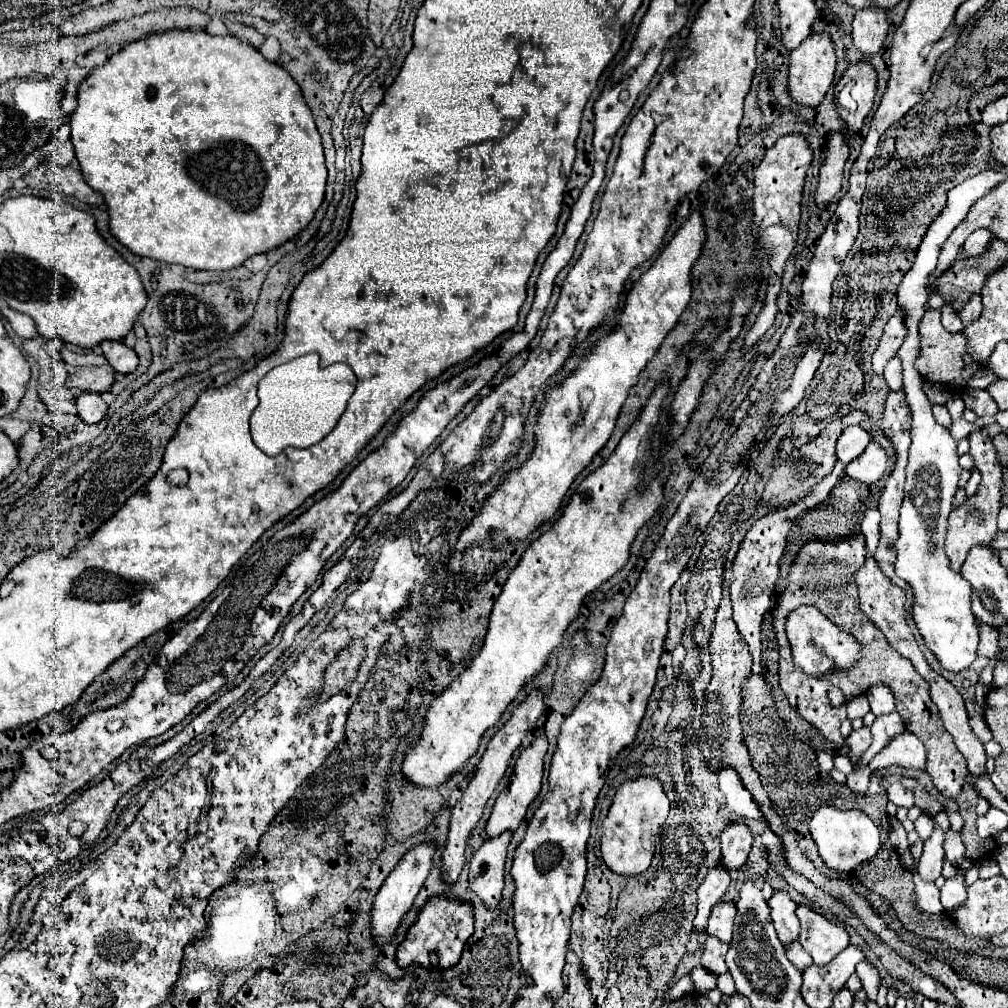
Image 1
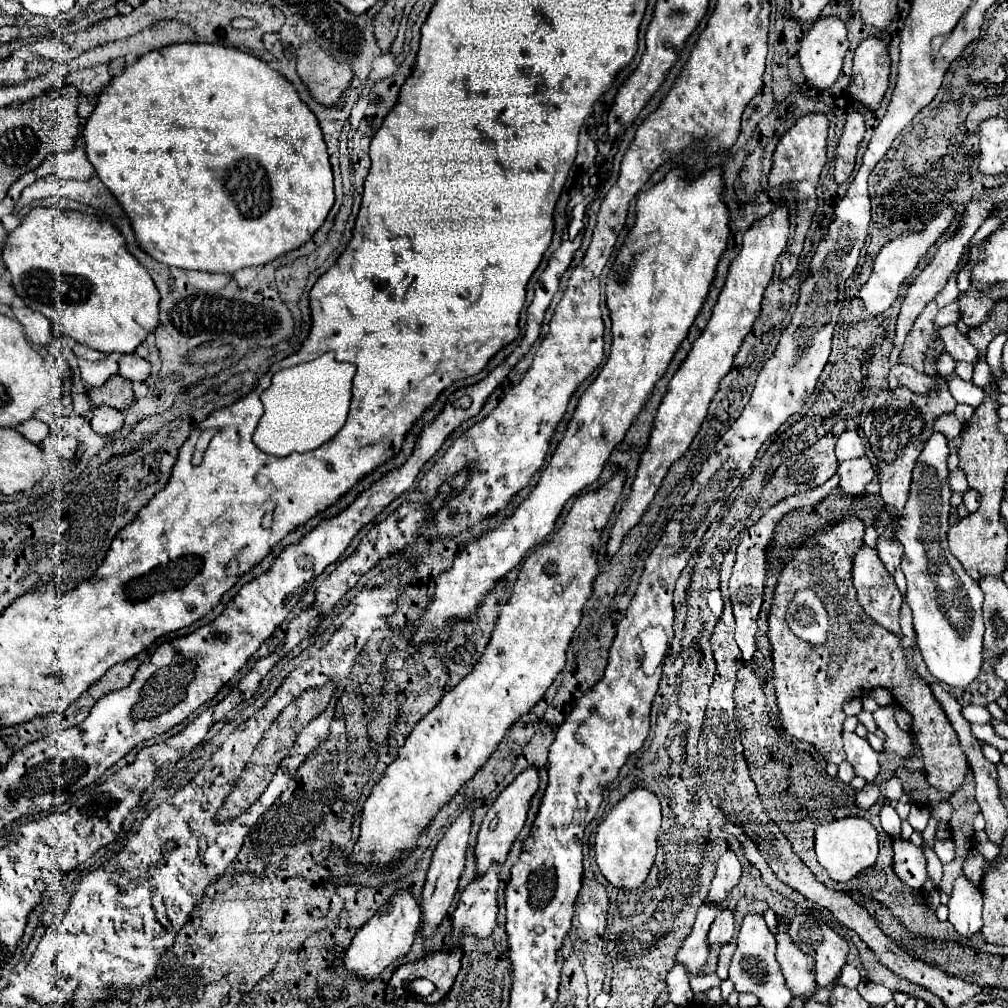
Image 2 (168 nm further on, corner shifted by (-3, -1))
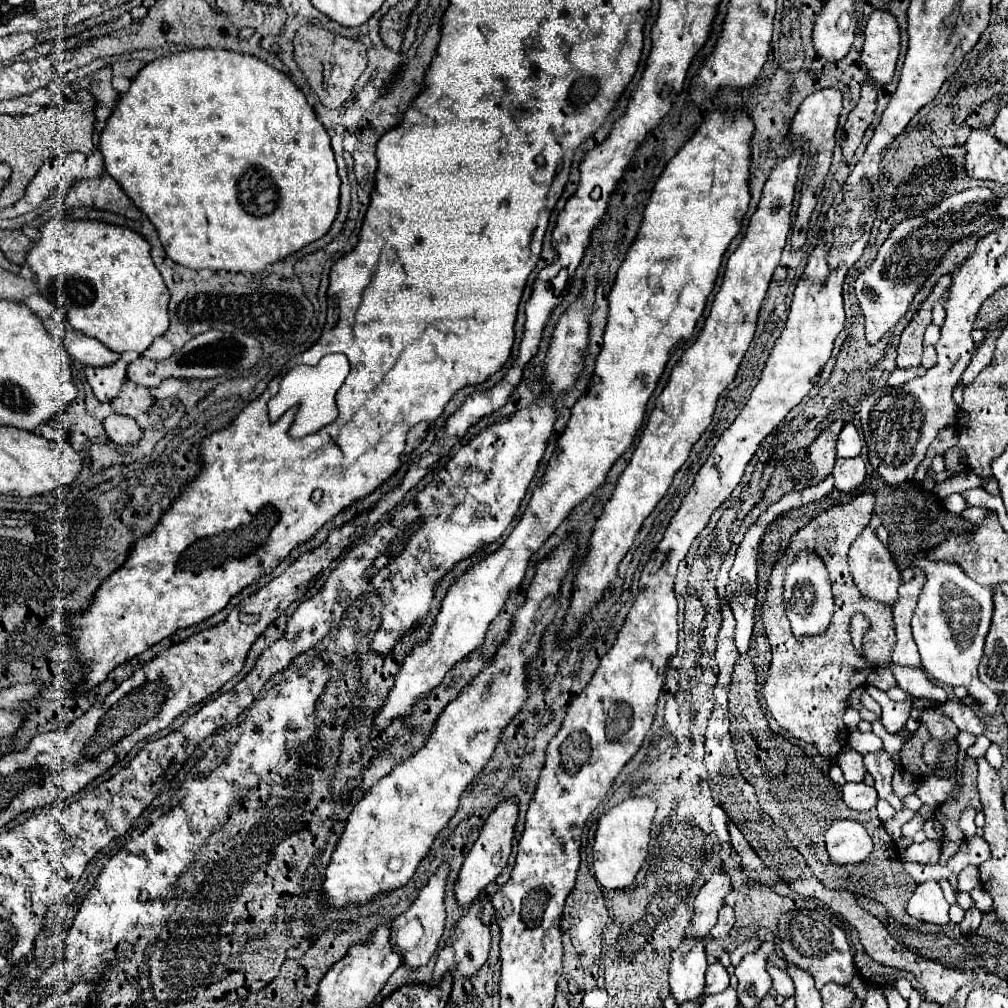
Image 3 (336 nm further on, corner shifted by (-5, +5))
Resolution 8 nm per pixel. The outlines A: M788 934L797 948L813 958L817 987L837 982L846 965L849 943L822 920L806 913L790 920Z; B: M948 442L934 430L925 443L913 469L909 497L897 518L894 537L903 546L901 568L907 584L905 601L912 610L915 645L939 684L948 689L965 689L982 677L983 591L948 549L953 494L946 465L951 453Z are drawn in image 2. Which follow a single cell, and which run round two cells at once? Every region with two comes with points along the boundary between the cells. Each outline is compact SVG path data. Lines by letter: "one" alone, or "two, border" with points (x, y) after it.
A: one
B: one

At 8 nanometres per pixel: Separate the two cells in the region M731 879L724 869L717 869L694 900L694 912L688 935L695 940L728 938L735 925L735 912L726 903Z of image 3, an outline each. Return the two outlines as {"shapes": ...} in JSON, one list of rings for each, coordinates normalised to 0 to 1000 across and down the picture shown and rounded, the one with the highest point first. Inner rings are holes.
{"shapes":[[[[711,862],[700,874],[688,893],[688,905],[683,928],[689,933],[703,931],[704,923],[711,916],[713,902],[720,897],[725,882],[725,872],[718,862]]],[[[718,897],[715,902],[713,902],[711,909],[711,916],[708,917],[706,923],[704,923],[703,929],[709,932],[717,932],[722,931],[722,926],[729,918],[729,905],[726,900],[722,899],[722,897]]]]}

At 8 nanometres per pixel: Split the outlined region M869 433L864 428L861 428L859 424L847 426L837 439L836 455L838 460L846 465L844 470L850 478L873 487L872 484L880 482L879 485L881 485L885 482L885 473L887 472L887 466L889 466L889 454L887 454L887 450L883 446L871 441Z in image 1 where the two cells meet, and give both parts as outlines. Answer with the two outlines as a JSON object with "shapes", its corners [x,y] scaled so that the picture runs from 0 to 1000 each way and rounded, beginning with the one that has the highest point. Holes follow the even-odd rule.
{"shapes":[[[[845,421],[836,427],[829,438],[829,451],[835,460],[841,461],[849,457],[857,449],[860,441],[865,438],[863,429],[852,421]]],[[[863,438],[857,449],[849,454],[849,457],[839,461],[837,466],[843,474],[866,483],[865,480],[873,478],[874,481],[878,478],[880,462],[882,462],[880,446],[870,438]]]]}

